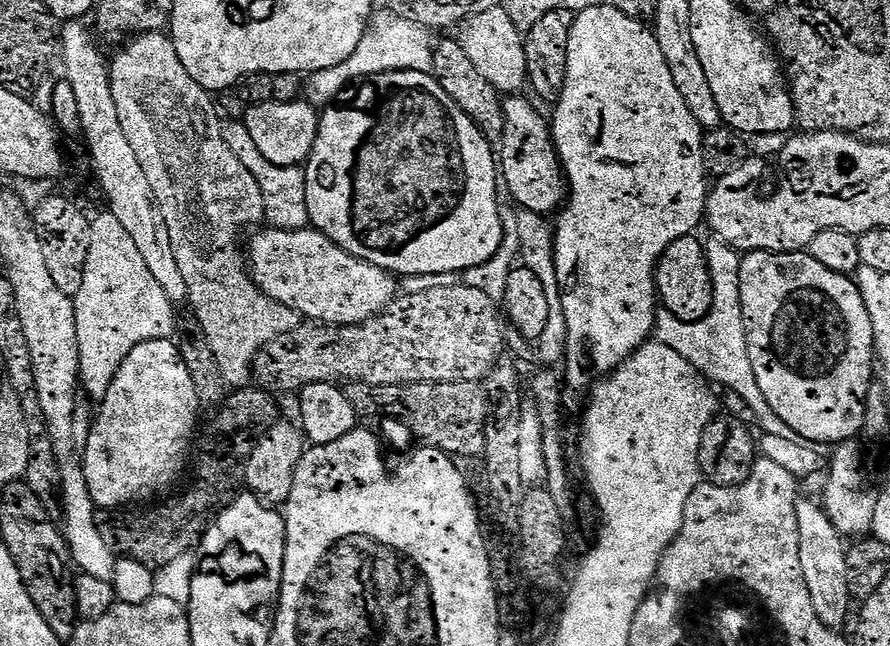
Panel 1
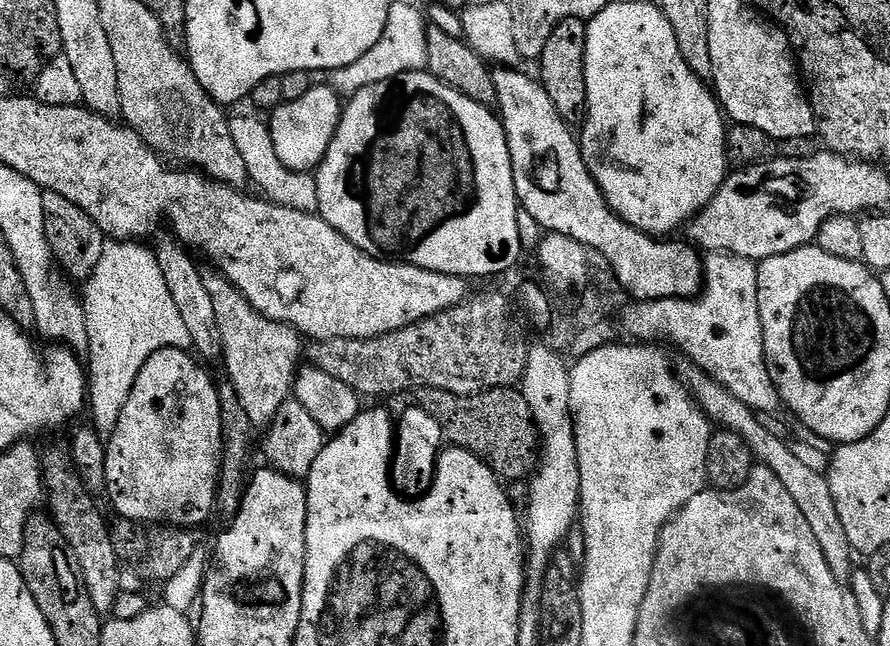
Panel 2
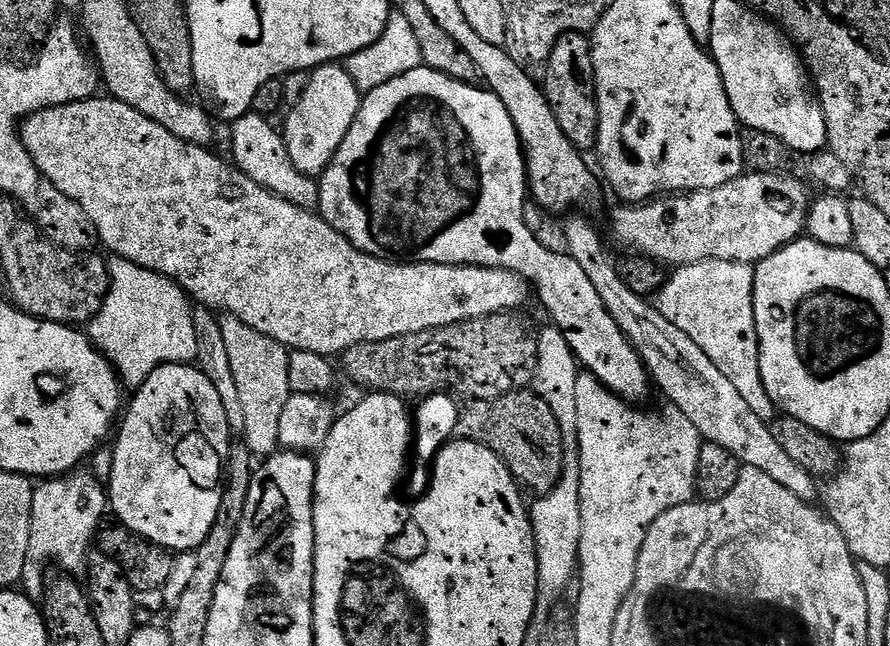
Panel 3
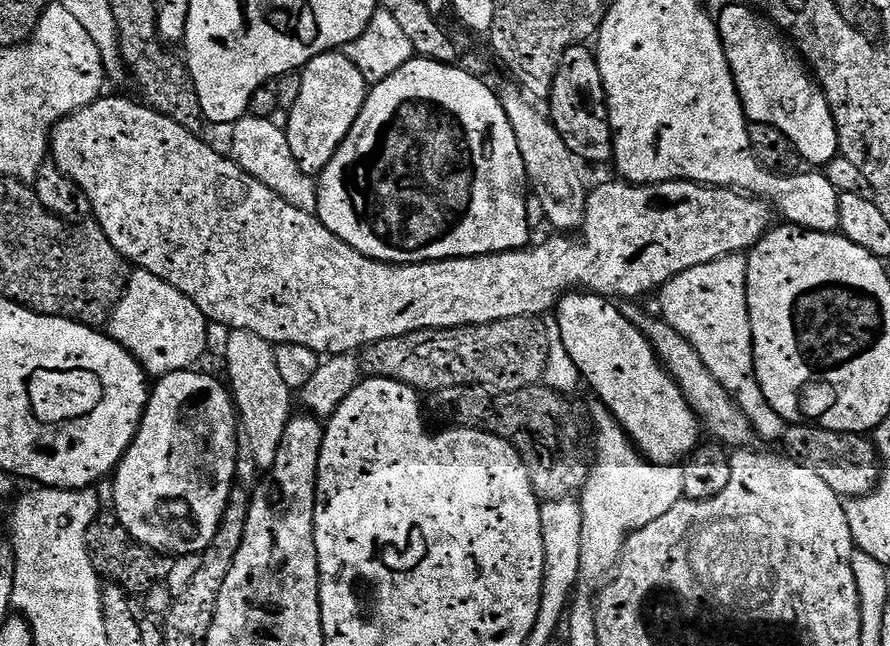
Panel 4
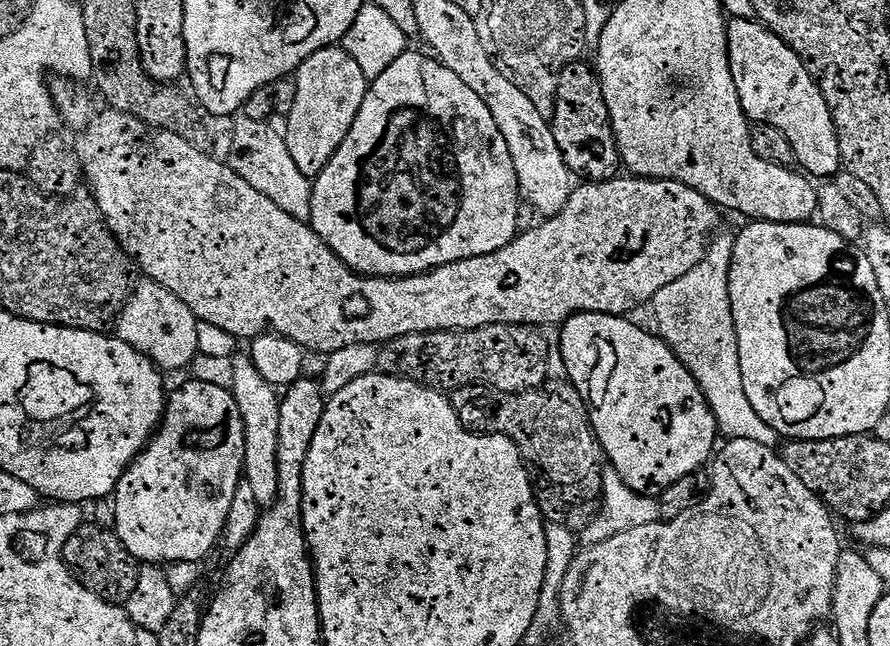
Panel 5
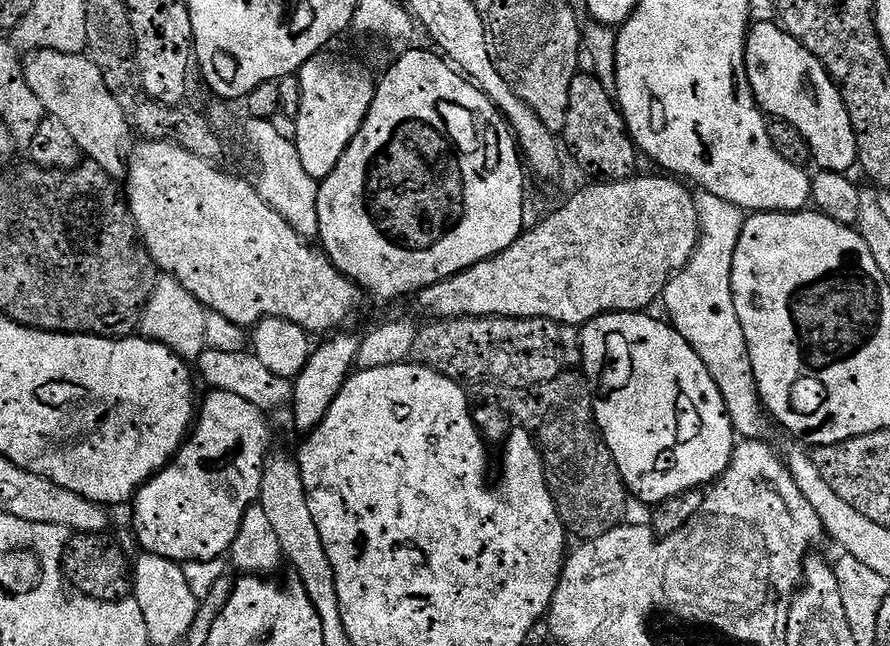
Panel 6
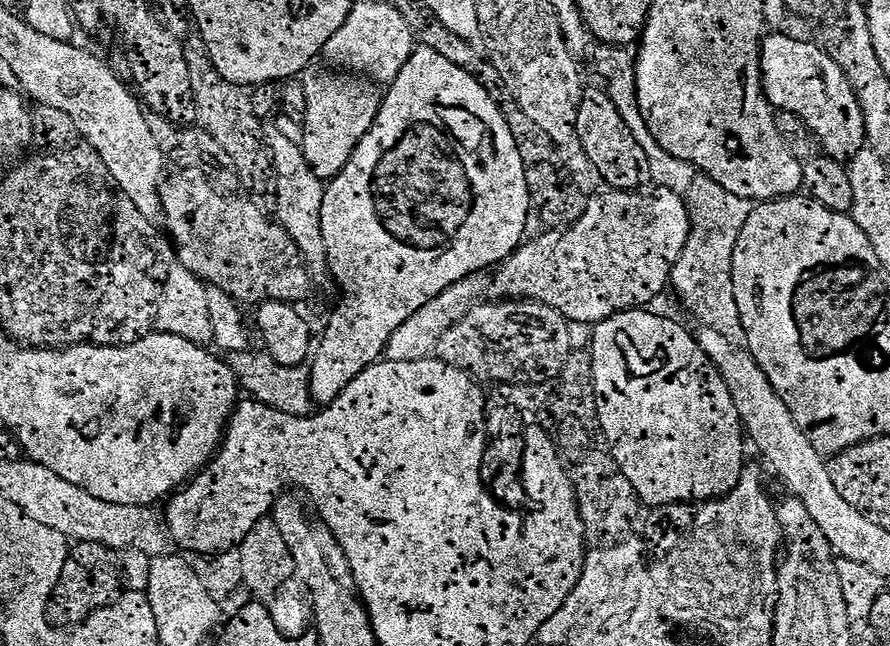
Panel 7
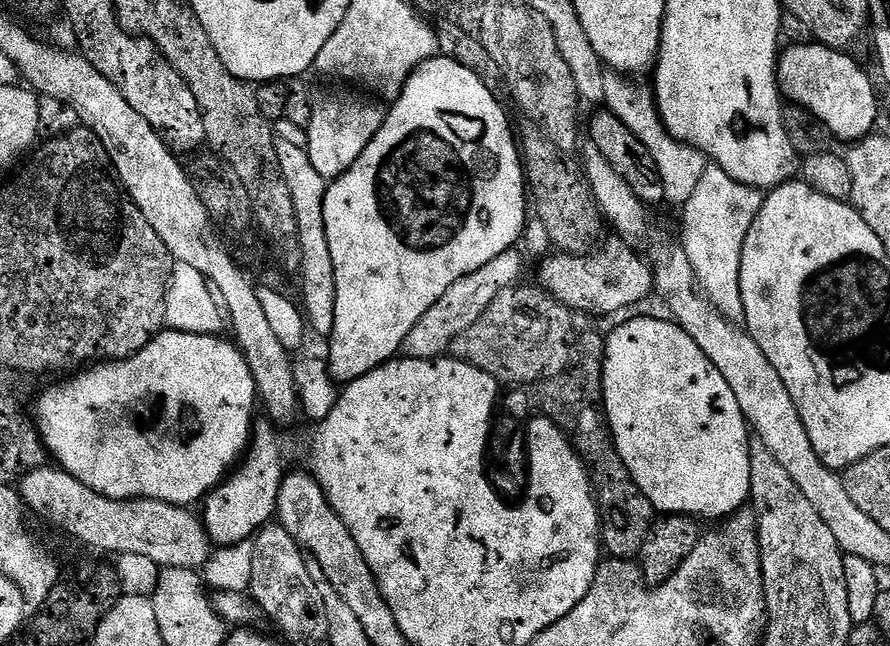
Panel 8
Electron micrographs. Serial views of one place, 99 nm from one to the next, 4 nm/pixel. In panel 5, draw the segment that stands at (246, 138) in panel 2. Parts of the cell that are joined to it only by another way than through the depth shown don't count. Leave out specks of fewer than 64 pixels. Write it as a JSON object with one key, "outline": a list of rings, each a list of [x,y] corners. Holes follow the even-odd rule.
{"outline":[[[245,118],[235,121],[236,129],[232,132],[232,160],[230,166],[254,190],[266,194],[274,206],[286,210],[294,218],[305,222],[312,219],[312,186],[313,181],[302,170],[298,170],[293,156],[290,155],[287,139],[272,129],[271,123],[254,122]]]}

